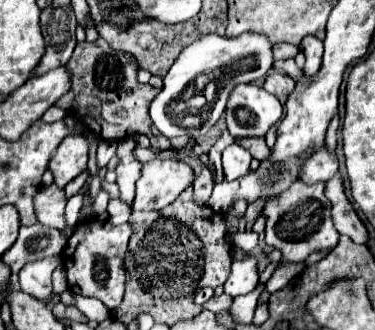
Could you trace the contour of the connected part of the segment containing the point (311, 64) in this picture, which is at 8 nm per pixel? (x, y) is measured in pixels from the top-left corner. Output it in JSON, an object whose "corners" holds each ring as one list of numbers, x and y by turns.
{"corners":[[306,36,300,42,300,50,306,56,306,64,304,64,304,72,308,76,312,76,314,72,318,72,318,64,322,64,322,40,318,40,316,36]]}

